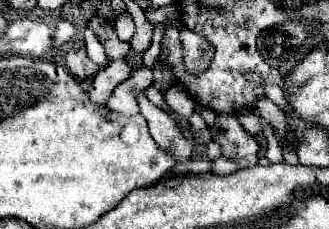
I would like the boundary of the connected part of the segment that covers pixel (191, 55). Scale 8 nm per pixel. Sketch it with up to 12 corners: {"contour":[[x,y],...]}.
{"contour":[[180,31],[188,75],[204,73],[214,47],[194,31]]}

